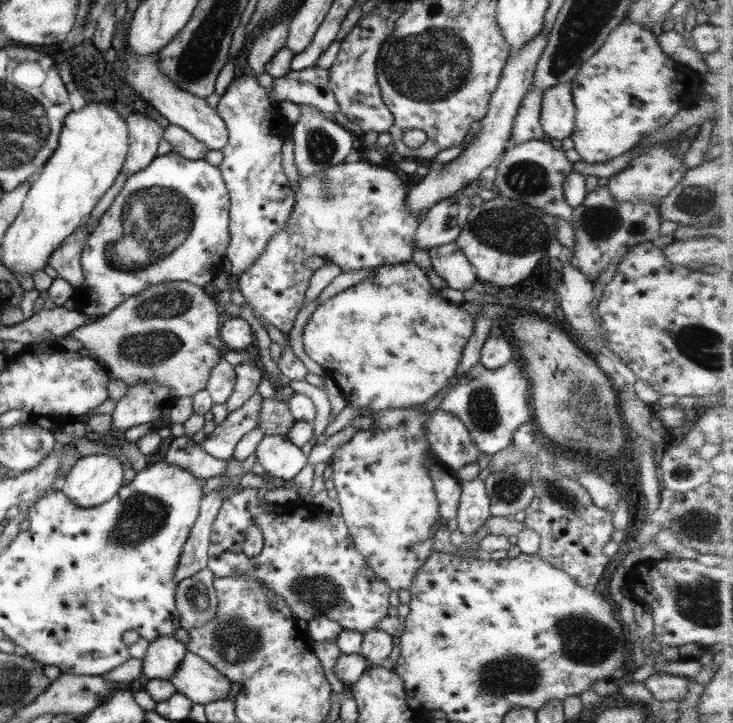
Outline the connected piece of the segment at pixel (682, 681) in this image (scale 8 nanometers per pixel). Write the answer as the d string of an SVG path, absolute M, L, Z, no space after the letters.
M656 673L645 679L642 684L655 703L673 700L680 703L687 695L687 683L694 680L666 673Z

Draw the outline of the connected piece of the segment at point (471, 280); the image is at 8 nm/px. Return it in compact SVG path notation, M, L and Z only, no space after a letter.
M454 242L429 248L428 255L432 269L445 280L447 288L463 292L478 281L469 261Z

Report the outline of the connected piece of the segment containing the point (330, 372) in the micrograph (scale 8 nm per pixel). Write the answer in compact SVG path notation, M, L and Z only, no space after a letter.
M413 262L403 264L391 264L378 266L373 274L368 274L361 282L339 292L336 296L319 304L309 315L307 322L301 330L301 344L303 352L328 375L340 390L347 405L356 408L369 408L370 412L379 412L393 408L413 408L427 402L440 388L443 388L453 374L463 345L473 332L474 319L472 316L457 307L457 304L449 303L438 295L438 290L433 289L427 281L425 270L417 267Z

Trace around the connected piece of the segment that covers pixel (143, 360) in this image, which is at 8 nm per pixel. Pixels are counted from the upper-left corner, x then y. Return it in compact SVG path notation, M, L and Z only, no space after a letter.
M164 282L163 284L157 284L149 289L129 297L129 299L121 302L116 308L113 308L111 312L98 318L91 320L89 324L82 324L79 328L71 329L68 336L74 340L78 340L82 344L82 348L89 350L91 354L95 354L98 359L97 362L107 370L109 379L122 380L128 387L130 384L138 383L139 381L144 383L157 383L170 388L170 395L175 398L181 398L186 396L193 396L193 393L199 392L204 389L208 381L209 371L213 368L219 359L222 358L223 351L225 350L224 344L219 336L219 324L217 324L217 304L213 296L205 294L204 289L194 286L187 282Z

